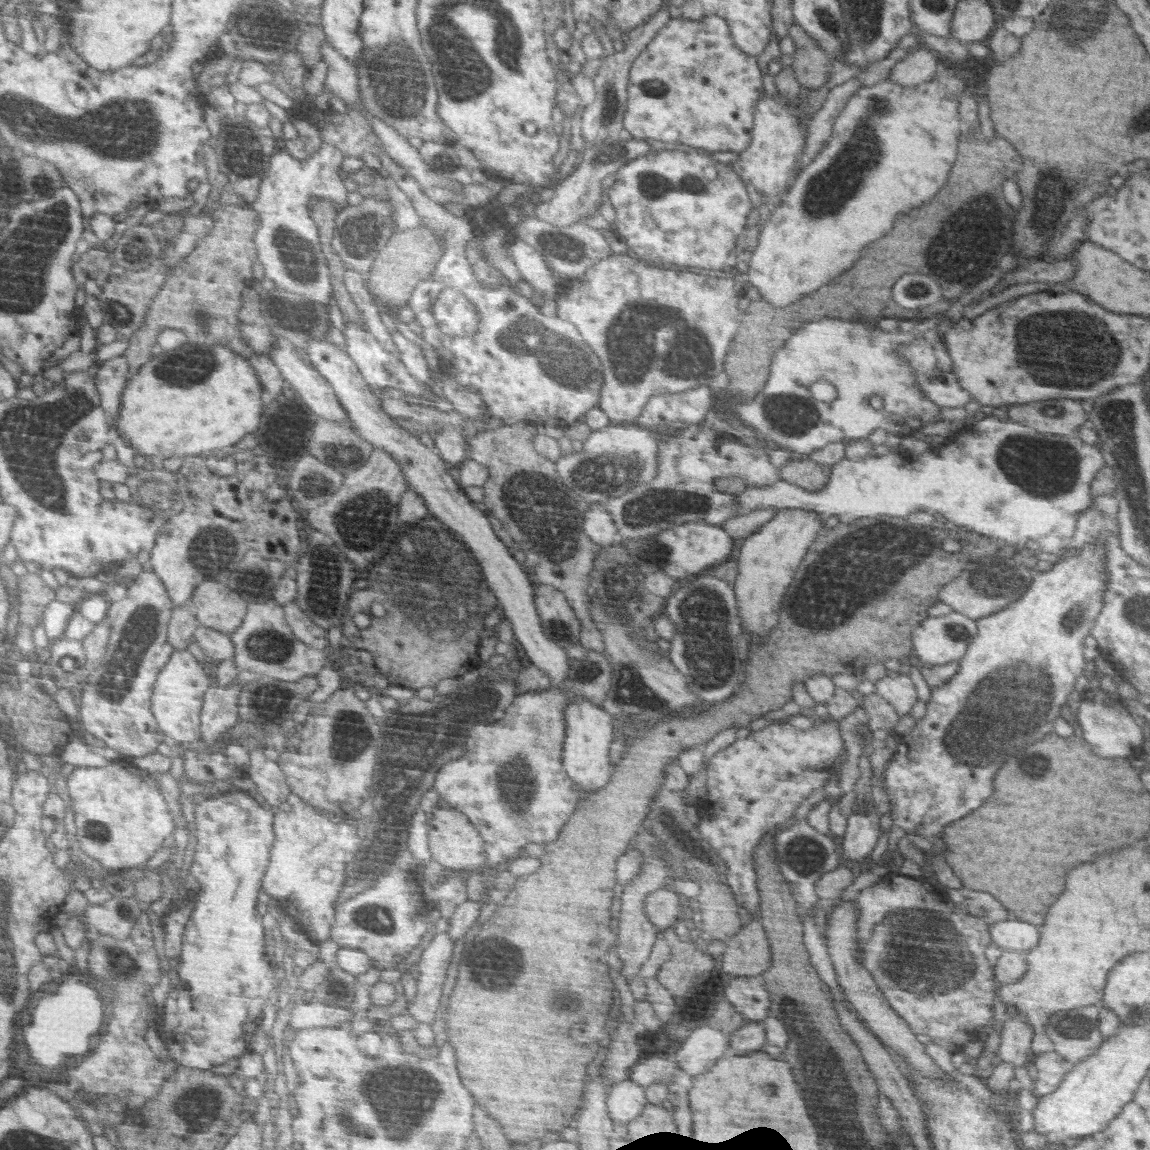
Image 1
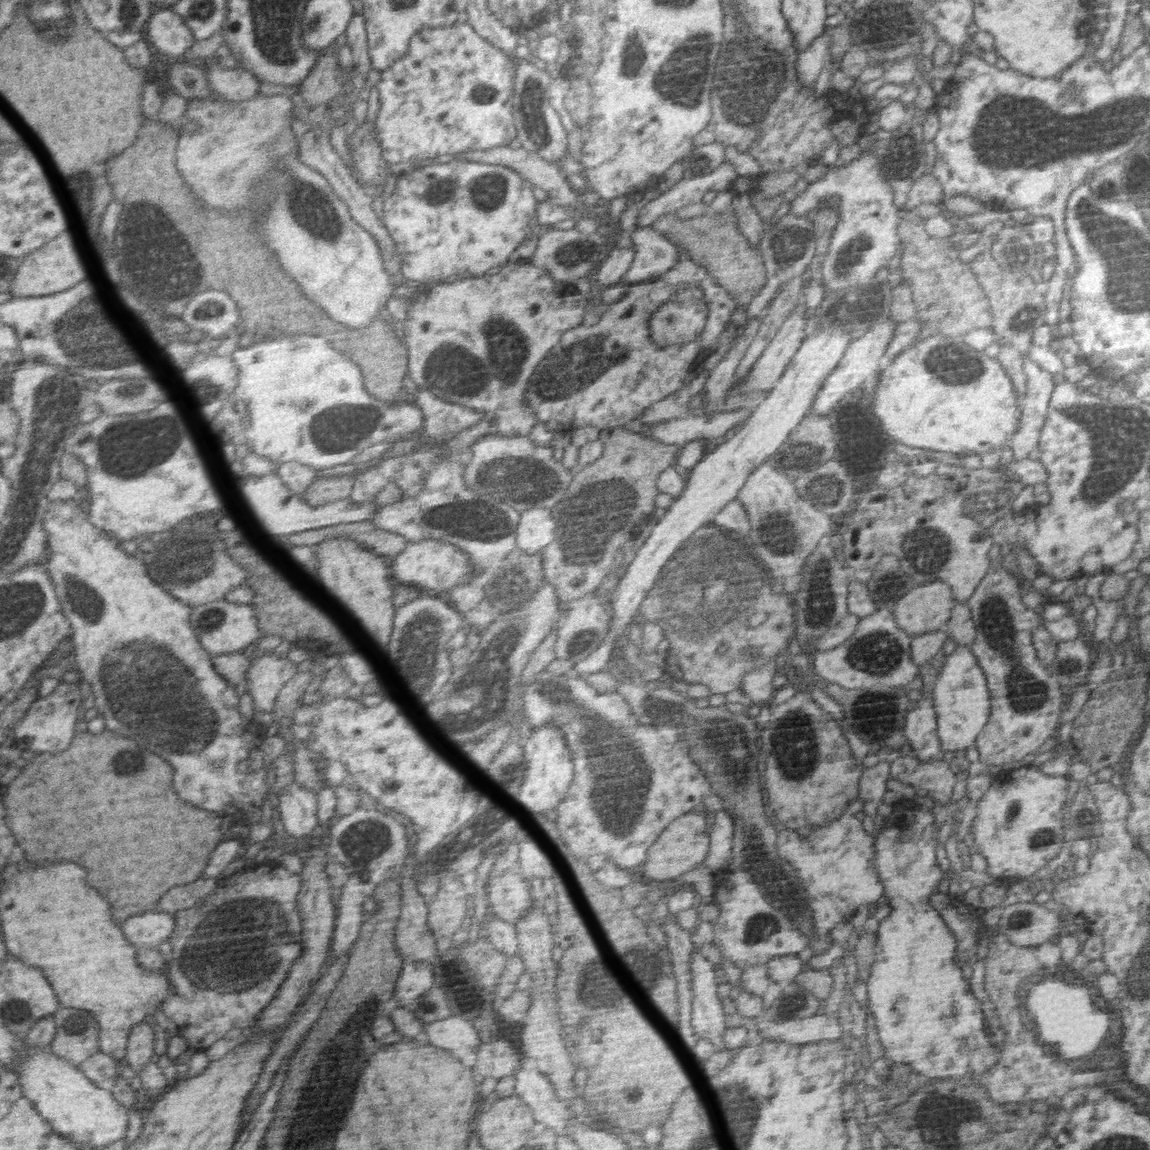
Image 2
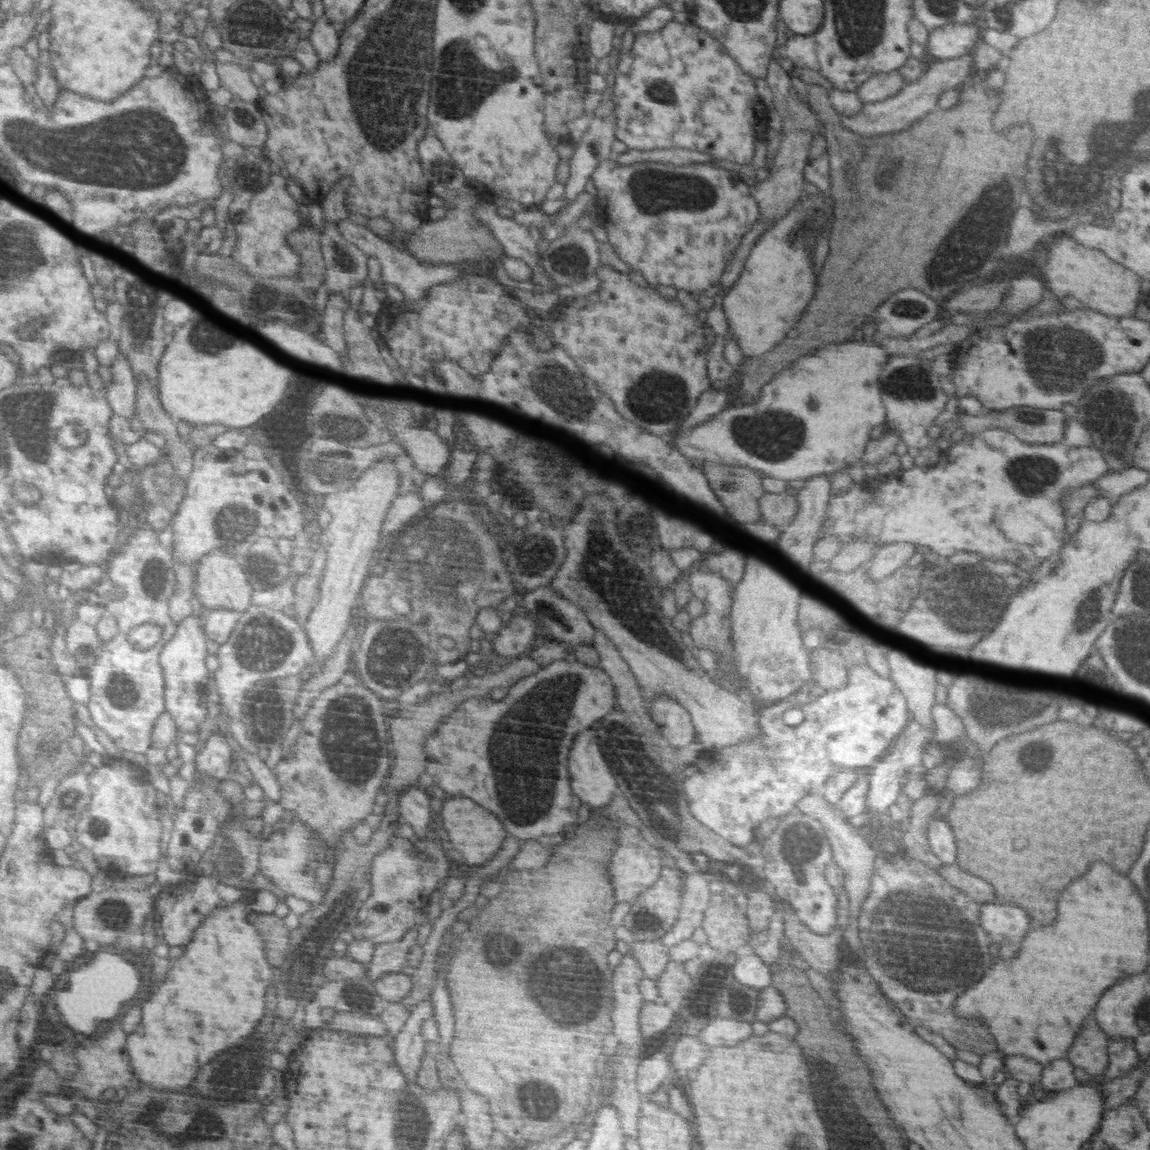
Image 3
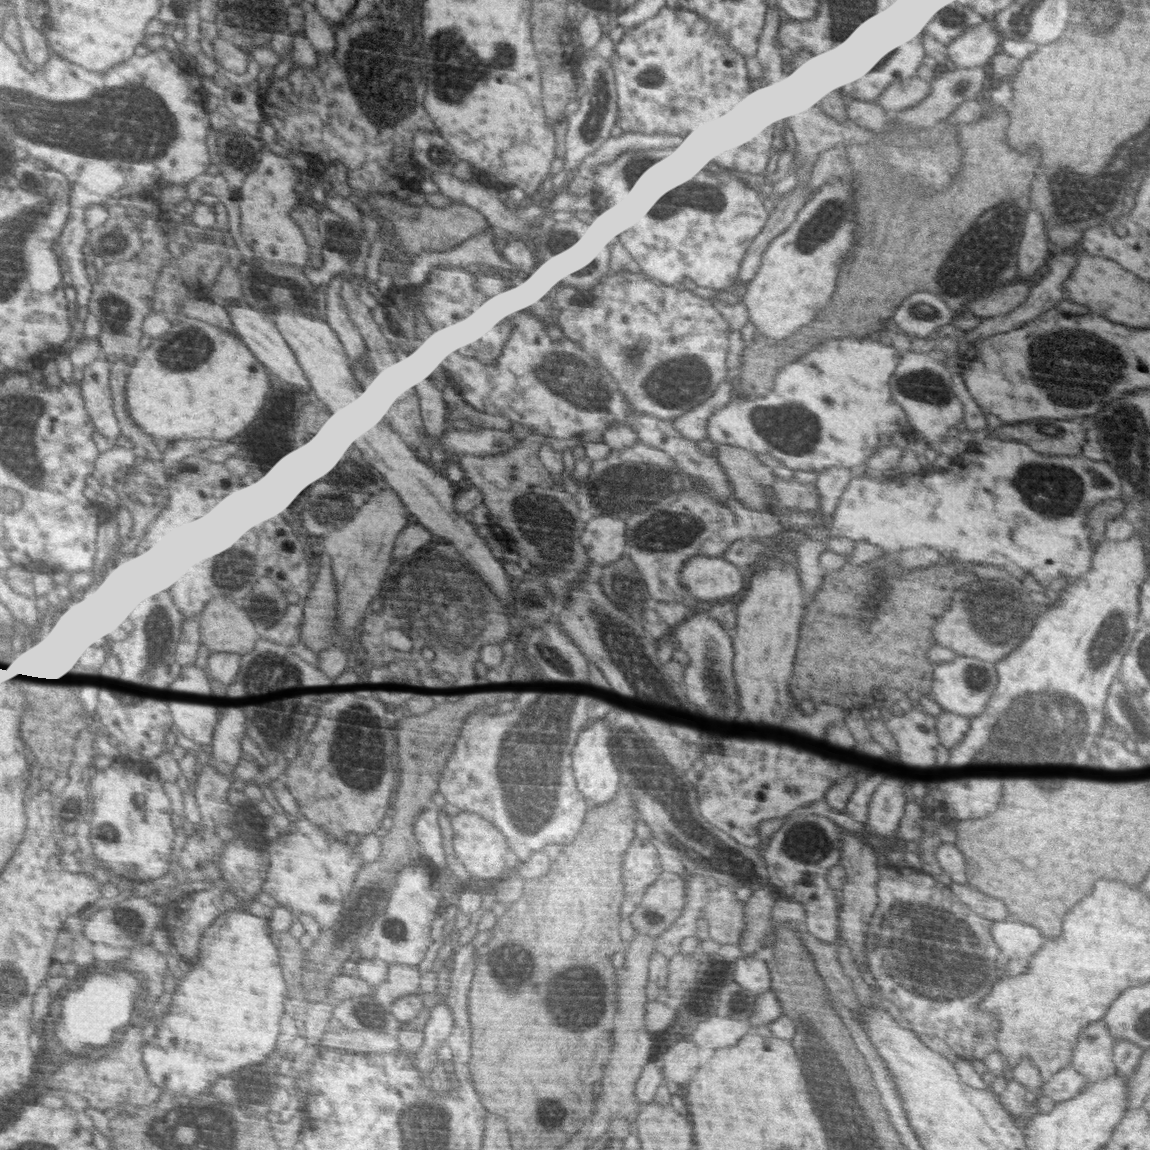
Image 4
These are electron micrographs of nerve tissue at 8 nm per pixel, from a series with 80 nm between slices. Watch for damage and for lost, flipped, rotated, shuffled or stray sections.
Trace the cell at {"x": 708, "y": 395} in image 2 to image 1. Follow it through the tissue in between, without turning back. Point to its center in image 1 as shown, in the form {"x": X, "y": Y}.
{"x": 412, "y": 358}

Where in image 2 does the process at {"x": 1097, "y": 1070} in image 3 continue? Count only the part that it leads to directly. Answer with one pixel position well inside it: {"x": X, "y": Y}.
{"x": 76, "y": 1039}

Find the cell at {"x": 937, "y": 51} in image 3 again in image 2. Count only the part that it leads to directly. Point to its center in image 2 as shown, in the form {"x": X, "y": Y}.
{"x": 164, "y": 31}

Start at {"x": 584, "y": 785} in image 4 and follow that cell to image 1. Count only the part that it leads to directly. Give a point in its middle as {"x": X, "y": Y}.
{"x": 590, "y": 732}

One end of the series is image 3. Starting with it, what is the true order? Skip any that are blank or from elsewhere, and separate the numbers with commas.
3, 4, 2, 1

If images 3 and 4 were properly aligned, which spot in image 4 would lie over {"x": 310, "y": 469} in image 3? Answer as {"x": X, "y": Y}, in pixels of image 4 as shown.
{"x": 311, "y": 511}

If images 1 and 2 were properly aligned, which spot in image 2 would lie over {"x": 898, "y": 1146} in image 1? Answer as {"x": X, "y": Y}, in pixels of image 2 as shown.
{"x": 257, "y": 1141}

